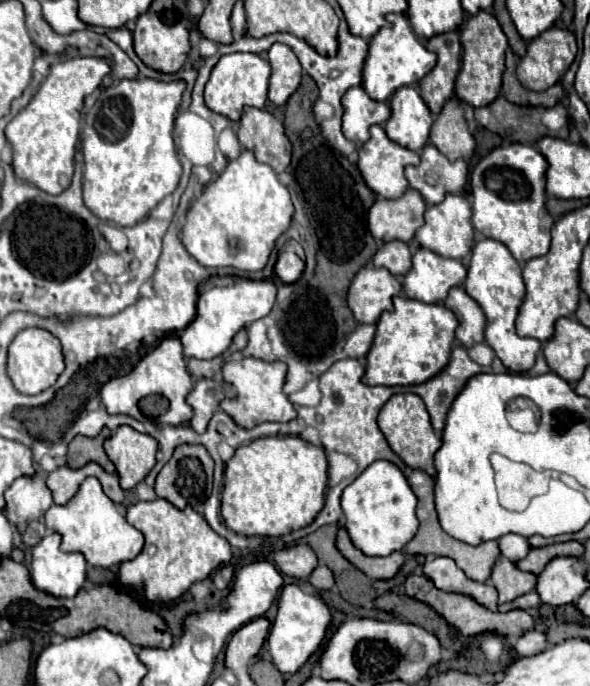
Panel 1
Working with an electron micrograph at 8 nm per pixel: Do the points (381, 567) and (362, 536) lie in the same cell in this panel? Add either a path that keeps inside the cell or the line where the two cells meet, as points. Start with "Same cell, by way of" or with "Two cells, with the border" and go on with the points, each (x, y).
Two cells, with the border (342, 525), (347, 529), (353, 544), (367, 556), (385, 557), (390, 556), (393, 552), (403, 551)

